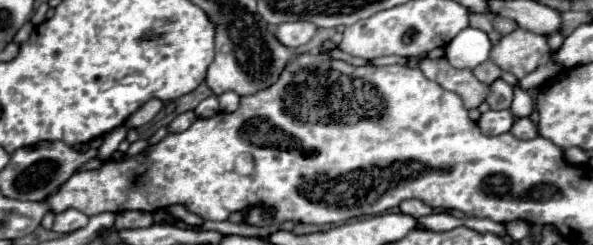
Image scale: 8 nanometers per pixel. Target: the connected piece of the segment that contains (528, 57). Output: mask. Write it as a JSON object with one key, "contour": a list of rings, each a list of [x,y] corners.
{"contour":[[[518,28],[506,36],[502,36],[490,52],[490,60],[498,64],[502,70],[514,74],[516,78],[524,78],[534,72],[540,64],[540,58],[550,52],[544,36]]]}

